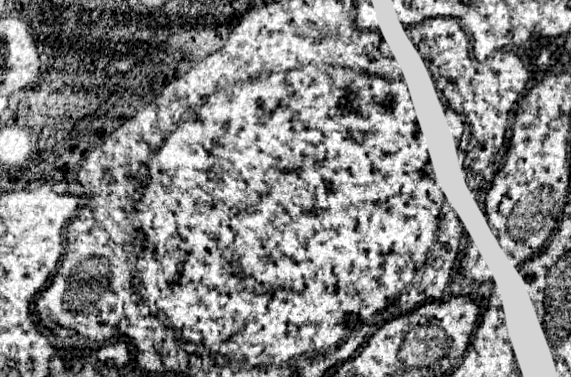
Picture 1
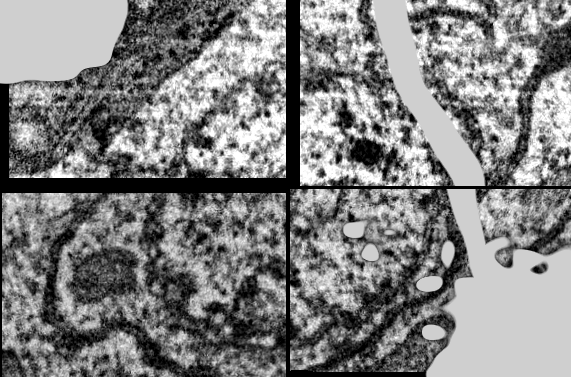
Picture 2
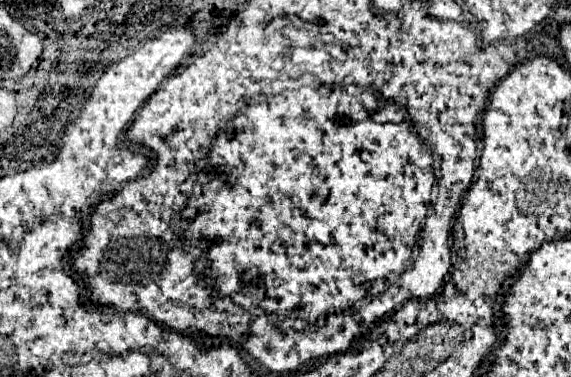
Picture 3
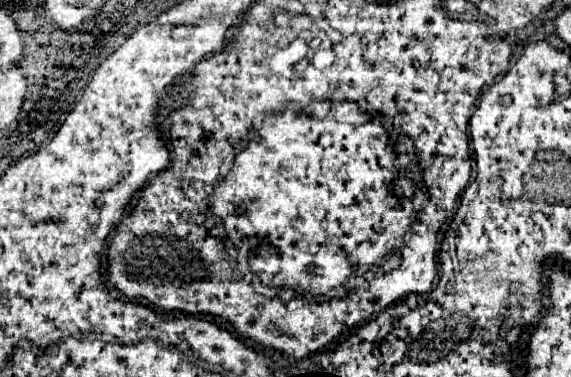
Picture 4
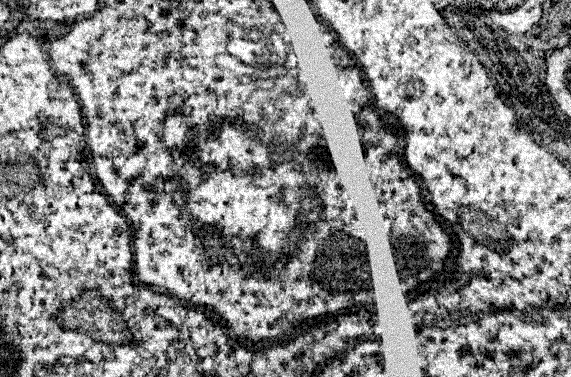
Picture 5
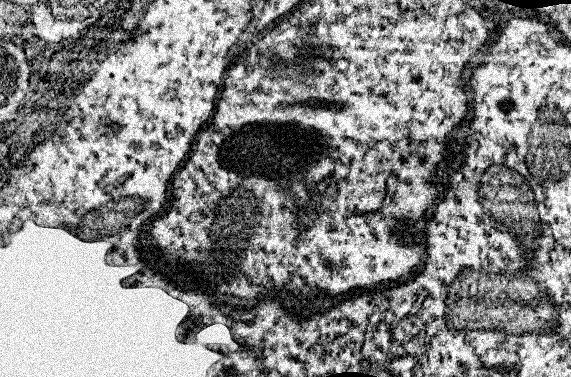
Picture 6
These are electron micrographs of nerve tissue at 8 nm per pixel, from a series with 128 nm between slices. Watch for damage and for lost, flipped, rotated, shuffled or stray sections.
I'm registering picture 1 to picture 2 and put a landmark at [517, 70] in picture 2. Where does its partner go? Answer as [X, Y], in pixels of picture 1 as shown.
[505, 72]

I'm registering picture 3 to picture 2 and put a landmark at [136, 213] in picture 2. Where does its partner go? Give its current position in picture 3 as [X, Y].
[144, 205]

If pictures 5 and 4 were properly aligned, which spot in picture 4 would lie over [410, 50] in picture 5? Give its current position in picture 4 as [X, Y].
[172, 54]

